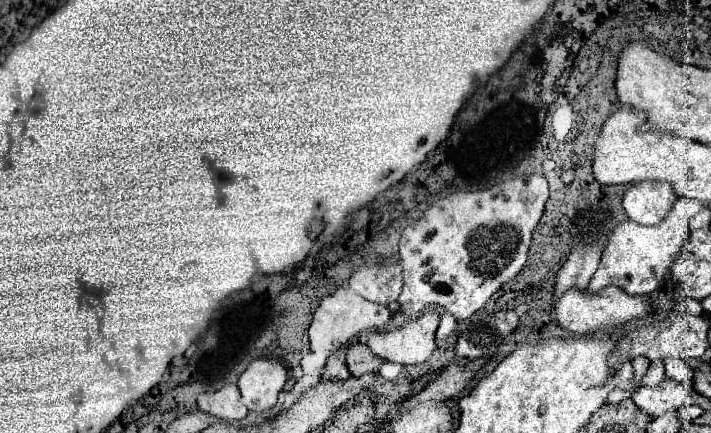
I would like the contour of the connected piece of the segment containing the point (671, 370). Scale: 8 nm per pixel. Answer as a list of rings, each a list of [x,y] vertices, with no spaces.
[[[666,359],[666,375],[676,381],[682,381],[686,387],[694,387],[694,371],[686,365],[686,361]]]

